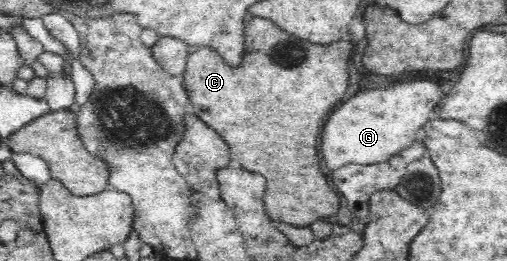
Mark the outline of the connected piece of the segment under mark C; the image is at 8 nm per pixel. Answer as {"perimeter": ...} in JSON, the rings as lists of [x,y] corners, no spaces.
{"perimeter":[[[260,17],[247,22],[245,28],[245,54],[237,68],[227,64],[211,47],[200,47],[187,55],[183,77],[188,98],[194,113],[207,122],[207,126],[215,128],[229,144],[233,158],[237,158],[249,172],[259,172],[267,178],[264,192],[267,217],[292,226],[308,227],[312,222],[335,215],[344,203],[339,192],[331,188],[321,172],[317,144],[325,118],[331,114],[331,106],[335,108],[347,92],[347,62],[351,60],[353,46],[347,40],[327,46],[311,44]]]}

